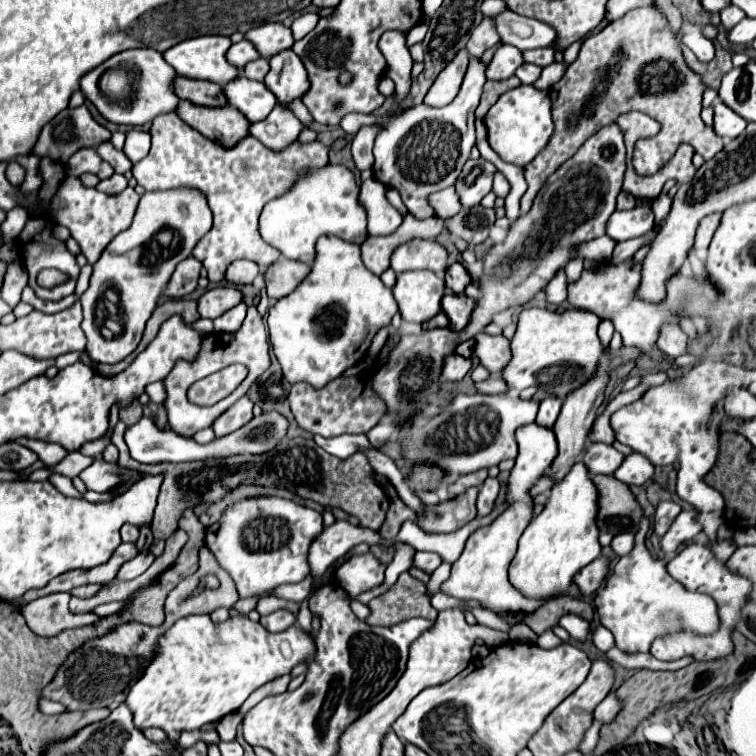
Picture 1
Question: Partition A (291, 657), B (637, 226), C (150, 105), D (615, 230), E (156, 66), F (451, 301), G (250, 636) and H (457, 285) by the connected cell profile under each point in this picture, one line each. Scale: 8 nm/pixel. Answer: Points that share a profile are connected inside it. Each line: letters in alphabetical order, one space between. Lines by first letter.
A G
B D
C E
F
H

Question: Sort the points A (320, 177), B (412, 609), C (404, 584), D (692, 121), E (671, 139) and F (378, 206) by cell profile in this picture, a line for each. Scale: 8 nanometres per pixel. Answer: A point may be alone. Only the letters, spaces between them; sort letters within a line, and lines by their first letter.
A
B C
D E
F

